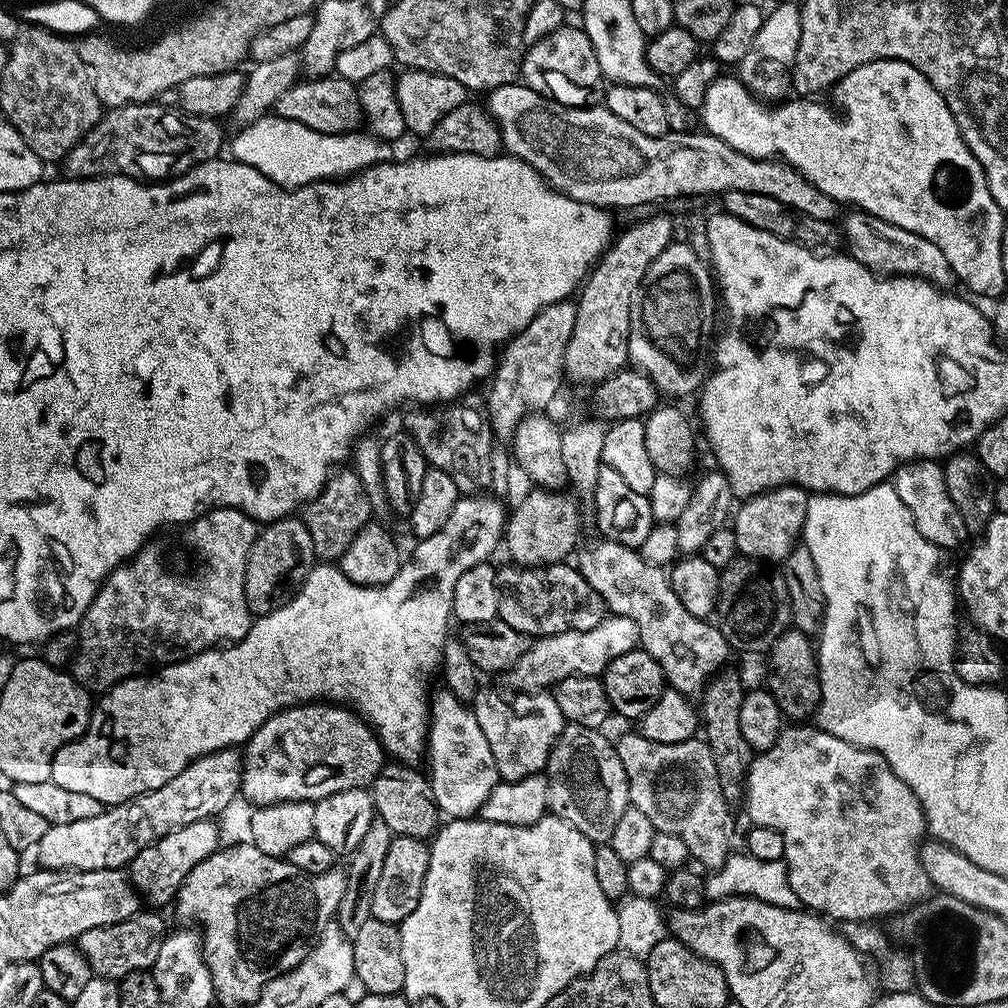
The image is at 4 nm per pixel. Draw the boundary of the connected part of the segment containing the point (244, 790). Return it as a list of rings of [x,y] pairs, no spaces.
[[[309,702],[307,704],[294,704],[291,708],[284,708],[281,712],[275,712],[242,748],[242,767],[240,769],[239,795],[245,796],[252,806],[263,806],[265,804],[281,804],[282,802],[302,802],[303,800],[317,801],[322,798],[330,798],[330,794],[338,794],[342,790],[351,788],[368,788],[372,781],[379,776],[386,763],[386,753],[380,744],[380,739],[373,732],[372,727],[356,713],[351,707],[331,702]]]

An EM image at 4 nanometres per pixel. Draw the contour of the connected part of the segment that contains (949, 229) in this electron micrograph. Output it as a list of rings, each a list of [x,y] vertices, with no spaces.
[[[875,60],[850,70],[835,85],[836,100],[844,104],[844,120],[816,98],[785,99],[768,103],[744,85],[743,79],[727,74],[717,76],[704,94],[698,109],[703,131],[734,146],[742,154],[763,160],[783,160],[801,172],[822,194],[837,203],[852,204],[859,211],[869,212],[882,222],[902,226],[910,234],[922,234],[926,242],[934,242],[950,262],[950,270],[972,292],[999,298],[1005,295],[1002,270],[1002,226],[1006,212],[994,202],[986,174],[960,133],[956,116],[946,106],[942,94],[910,62]]]

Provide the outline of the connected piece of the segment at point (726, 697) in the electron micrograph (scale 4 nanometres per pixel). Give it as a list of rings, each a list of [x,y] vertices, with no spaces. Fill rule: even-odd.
[[[721,670],[709,679],[698,704],[698,715],[702,721],[702,739],[707,744],[714,758],[714,766],[718,770],[722,794],[725,800],[735,802],[744,795],[744,778],[752,765],[754,749],[750,742],[746,742],[746,738],[742,738],[742,726],[738,719],[746,685],[740,681],[738,673],[728,671]]]

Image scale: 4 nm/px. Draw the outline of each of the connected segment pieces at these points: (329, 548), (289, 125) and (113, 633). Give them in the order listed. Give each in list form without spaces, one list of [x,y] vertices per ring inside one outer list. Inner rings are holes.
[[[344,470],[333,471],[322,491],[302,508],[302,519],[306,530],[310,530],[316,555],[324,562],[339,561],[340,555],[347,550],[350,542],[354,542],[360,529],[365,528],[374,516],[366,486],[362,486],[356,471],[340,471]]]
[[[275,114],[263,116],[260,120],[255,120],[253,124],[245,125],[239,129],[240,133],[236,137],[231,137],[231,155],[244,164],[249,164],[270,182],[274,182],[279,188],[294,189],[301,188],[307,184],[314,184],[317,180],[339,180],[346,176],[355,176],[358,172],[363,172],[365,168],[372,164],[382,164],[393,159],[393,145],[387,140],[381,140],[379,136],[365,134],[360,136],[359,131],[341,132],[340,134],[322,134],[318,130],[310,130],[302,126],[302,122],[284,120]]]
[[[213,508],[188,524],[149,540],[133,559],[118,565],[104,579],[94,602],[80,619],[76,655],[70,665],[72,677],[93,693],[103,694],[124,680],[147,673],[152,663],[176,664],[207,648],[246,638],[254,619],[246,602],[246,562],[257,531],[257,521],[245,512]]]

